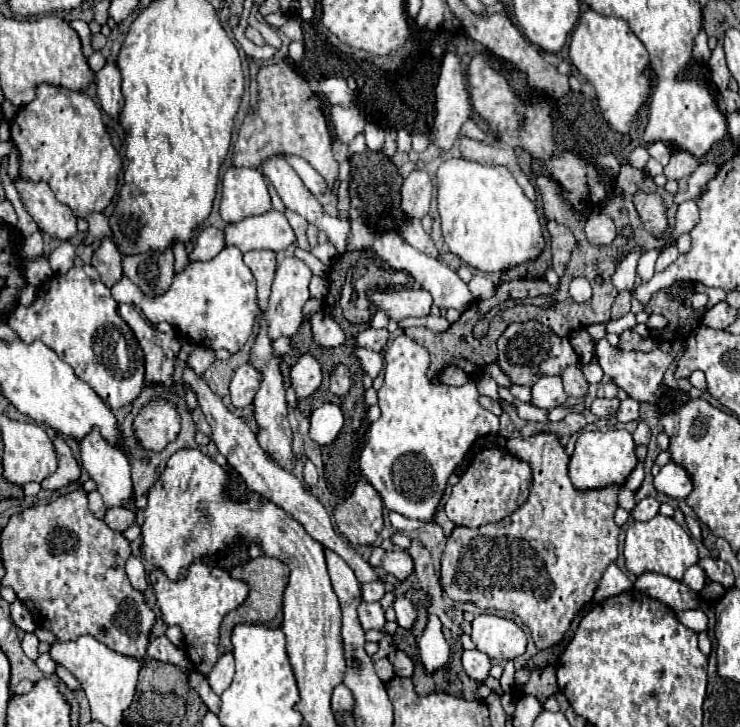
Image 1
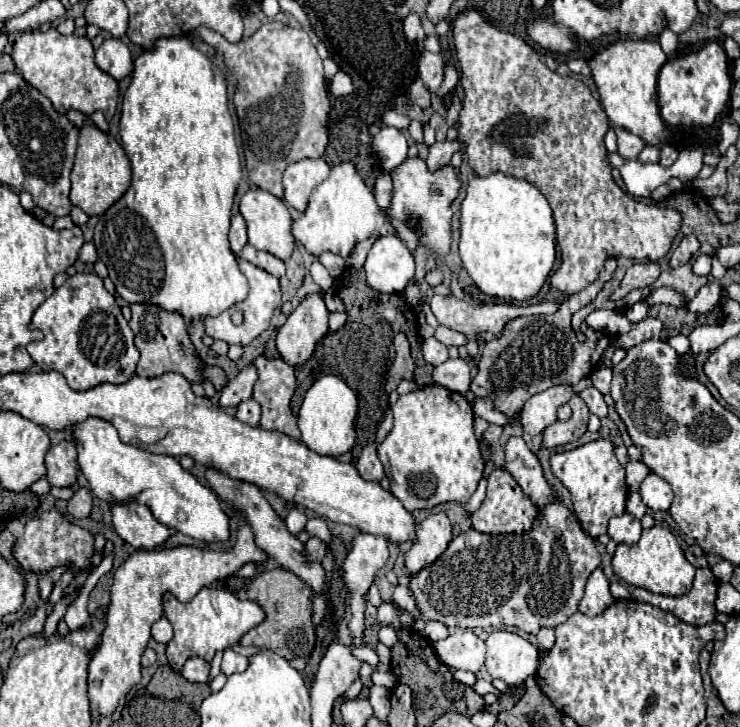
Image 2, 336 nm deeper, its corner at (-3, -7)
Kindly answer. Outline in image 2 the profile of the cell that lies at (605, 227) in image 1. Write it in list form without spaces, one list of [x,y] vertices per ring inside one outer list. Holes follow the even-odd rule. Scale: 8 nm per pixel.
[[[608,259],[600,277],[594,283],[590,283],[584,291],[574,293],[570,299],[566,299],[556,313],[516,317],[510,323],[506,323],[506,327],[498,339],[482,345],[478,373],[470,385],[470,391],[474,393],[474,397],[490,399],[500,413],[512,417],[522,409],[522,405],[532,395],[536,395],[548,387],[554,387],[554,385],[576,385],[582,377],[590,375],[596,369],[600,355],[608,347],[632,349],[634,345],[642,343],[644,339],[660,337],[662,323],[654,317],[646,317],[642,323],[632,323],[632,331],[624,333],[624,335],[610,335],[610,333],[588,327],[588,333],[586,333],[588,347],[584,347],[584,343],[578,343],[578,339],[570,327],[570,319],[578,309],[582,309],[584,305],[588,305],[596,299],[598,291],[604,287],[606,281],[612,279],[614,271],[616,271],[616,259]]]

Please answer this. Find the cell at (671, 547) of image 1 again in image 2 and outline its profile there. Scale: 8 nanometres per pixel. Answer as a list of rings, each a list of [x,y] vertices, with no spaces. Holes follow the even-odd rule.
[[[650,527],[642,531],[642,537],[634,545],[618,545],[616,553],[612,557],[612,571],[616,577],[620,577],[624,583],[642,587],[652,593],[670,595],[670,597],[682,597],[692,589],[694,581],[694,567],[686,561],[676,537],[664,529],[664,527]]]

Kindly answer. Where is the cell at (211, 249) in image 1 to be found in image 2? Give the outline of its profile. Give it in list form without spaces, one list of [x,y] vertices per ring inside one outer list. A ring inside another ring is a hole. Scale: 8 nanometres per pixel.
[[[238,213],[232,217],[232,227],[230,227],[230,247],[232,251],[238,255],[242,251],[242,247],[246,245],[248,237],[246,237],[246,221],[244,217]]]

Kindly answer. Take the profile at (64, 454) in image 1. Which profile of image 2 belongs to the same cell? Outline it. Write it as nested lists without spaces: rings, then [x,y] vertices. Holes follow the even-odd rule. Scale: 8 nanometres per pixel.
[[[60,441],[46,453],[46,479],[52,487],[72,487],[76,483],[76,445],[72,441]]]

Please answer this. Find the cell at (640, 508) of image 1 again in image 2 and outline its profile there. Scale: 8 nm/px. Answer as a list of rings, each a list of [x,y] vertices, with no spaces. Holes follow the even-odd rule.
[[[624,513],[620,517],[612,517],[608,523],[608,535],[616,543],[634,545],[640,539],[640,533],[642,533],[640,521],[628,513]]]

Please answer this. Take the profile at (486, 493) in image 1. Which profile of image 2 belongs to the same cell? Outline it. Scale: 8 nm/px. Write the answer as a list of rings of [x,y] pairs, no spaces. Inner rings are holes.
[[[494,469],[488,477],[488,489],[486,499],[478,507],[478,511],[472,513],[472,527],[480,533],[524,533],[530,531],[534,521],[538,519],[538,509],[532,505],[532,501],[520,491],[520,485],[514,481],[514,477],[504,469]]]

